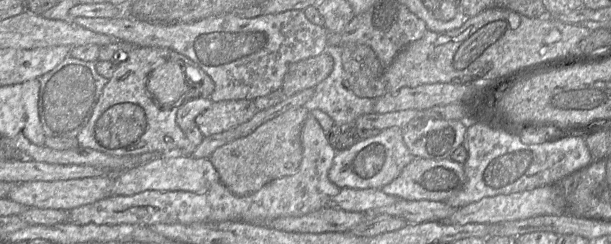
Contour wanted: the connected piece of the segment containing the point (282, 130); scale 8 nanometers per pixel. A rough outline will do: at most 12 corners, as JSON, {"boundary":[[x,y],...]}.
{"boundary":[[306,107],[290,109],[208,159],[245,196],[295,174]]}

